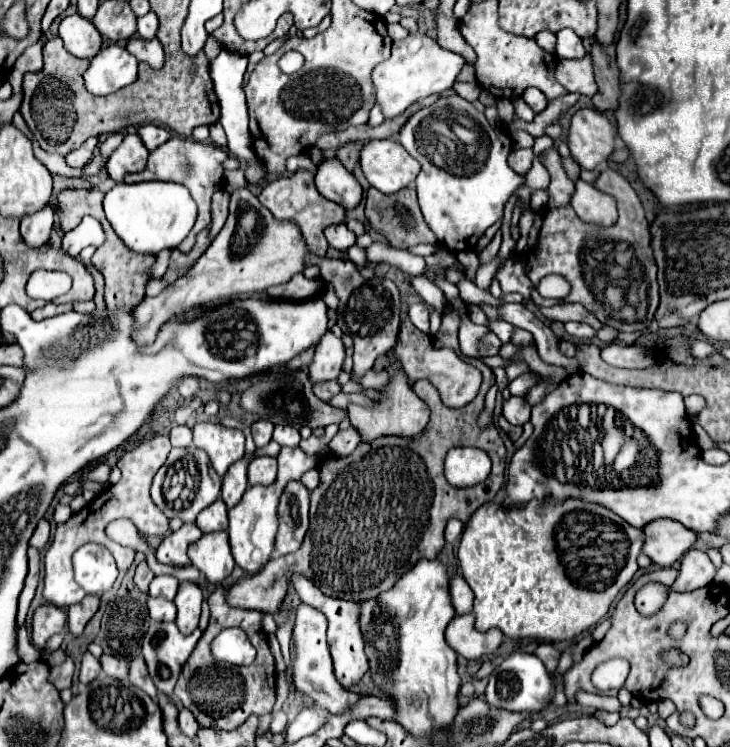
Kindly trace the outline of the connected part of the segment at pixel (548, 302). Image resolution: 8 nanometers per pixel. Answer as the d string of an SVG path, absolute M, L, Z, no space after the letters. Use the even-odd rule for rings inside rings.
M614 169L600 173L598 189L616 199L620 217L612 227L584 223L570 205L554 209L540 207L534 211L532 223L532 229L538 229L538 235L534 243L518 253L518 261L524 263L524 273L534 285L532 301L536 305L552 307L562 303L558 299L544 299L536 291L536 285L542 277L558 273L570 283L570 295L564 299L564 303L584 305L598 317L598 321L618 331L646 331L654 321L660 297L656 283L656 261L650 245L644 207L632 185Z

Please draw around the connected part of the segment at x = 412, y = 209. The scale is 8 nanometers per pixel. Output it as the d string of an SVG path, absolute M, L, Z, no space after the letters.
M414 185L404 187L392 195L384 195L384 193L370 187L368 189L368 201L366 201L366 217L368 217L370 227L374 231L378 231L380 235L384 235L394 249L410 249L412 245L418 245L418 243L436 241L434 233L430 231L430 227L426 225L426 221L420 213Z

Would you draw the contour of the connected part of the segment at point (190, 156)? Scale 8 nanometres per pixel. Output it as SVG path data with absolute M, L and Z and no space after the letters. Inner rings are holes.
M170 137L164 145L160 145L158 149L154 149L148 157L148 165L144 171L140 173L130 173L124 177L126 183L140 183L140 181L174 181L174 183L180 183L184 185L192 199L196 201L198 205L198 219L192 227L192 231L188 233L188 237L178 245L178 249L182 253L190 253L192 247L194 247L194 241L196 241L196 235L210 227L210 197L220 191L224 187L224 167L222 163L228 159L228 153L210 143L210 141L196 141L192 137Z

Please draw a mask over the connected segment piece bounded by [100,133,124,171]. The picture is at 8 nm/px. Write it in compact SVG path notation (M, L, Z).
M114 133L114 135L108 135L108 137L102 141L102 145L100 145L100 153L102 153L102 167L100 167L100 171L106 169L104 163L106 163L106 159L108 159L108 155L120 145L122 139L124 139L124 133Z

